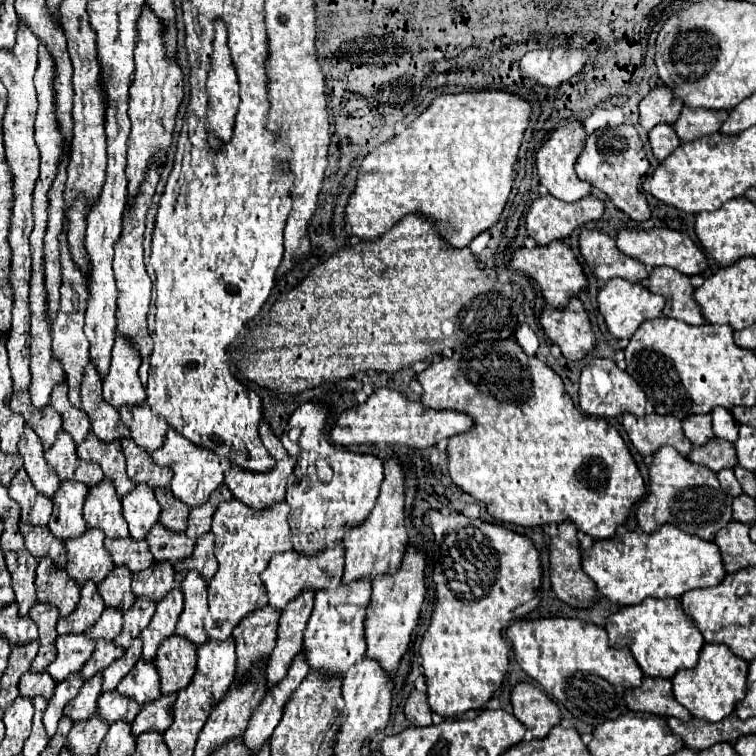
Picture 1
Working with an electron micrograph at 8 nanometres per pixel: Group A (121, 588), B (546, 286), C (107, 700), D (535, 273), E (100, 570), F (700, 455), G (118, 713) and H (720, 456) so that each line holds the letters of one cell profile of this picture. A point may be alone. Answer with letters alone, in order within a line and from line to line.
A
B D
C G
E
F H

